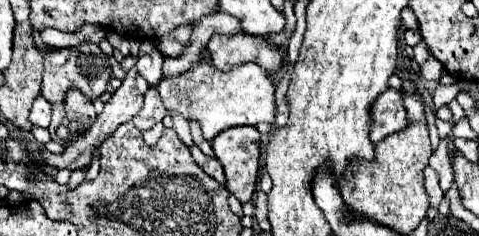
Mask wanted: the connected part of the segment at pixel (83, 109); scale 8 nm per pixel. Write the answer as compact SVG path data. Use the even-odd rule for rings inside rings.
M71 88L67 98L65 98L65 116L69 122L77 120L81 124L85 124L87 128L95 122L95 110L93 110L93 104L77 90L77 88Z

